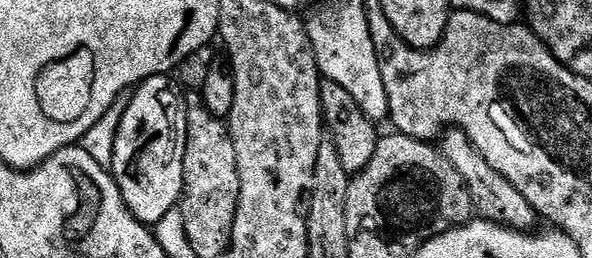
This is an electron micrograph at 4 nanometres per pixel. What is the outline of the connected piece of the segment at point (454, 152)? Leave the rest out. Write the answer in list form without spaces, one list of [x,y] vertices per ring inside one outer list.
[[[461,128],[447,129],[439,137],[438,147],[450,166],[454,166],[458,174],[462,174],[462,182],[468,187],[472,199],[473,213],[479,219],[503,228],[511,228],[514,232],[535,229],[532,227],[538,223],[538,217],[534,206],[530,206],[530,202],[526,202],[526,198],[522,198],[522,194],[518,194],[518,190],[514,190],[514,186],[510,186],[510,182],[506,182],[506,178],[502,178],[502,174],[498,174],[498,170],[494,170],[494,166],[486,162],[486,158],[482,158],[474,142],[470,142],[470,138]]]

